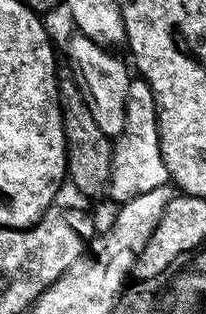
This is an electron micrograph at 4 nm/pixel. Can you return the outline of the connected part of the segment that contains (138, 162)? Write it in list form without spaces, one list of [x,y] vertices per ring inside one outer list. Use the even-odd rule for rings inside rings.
[[[129,79],[127,105],[124,131],[115,137],[112,146],[110,196],[112,192],[116,202],[132,199],[138,194],[145,194],[148,190],[169,183],[166,162],[162,162],[154,94],[144,79]]]

